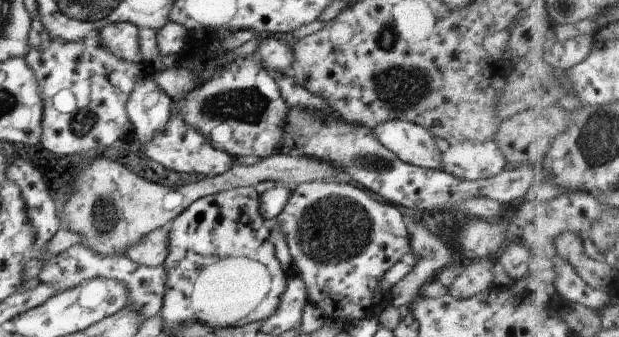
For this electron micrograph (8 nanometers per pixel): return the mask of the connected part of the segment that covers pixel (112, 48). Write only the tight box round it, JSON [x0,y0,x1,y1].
[96,22,143,65]

